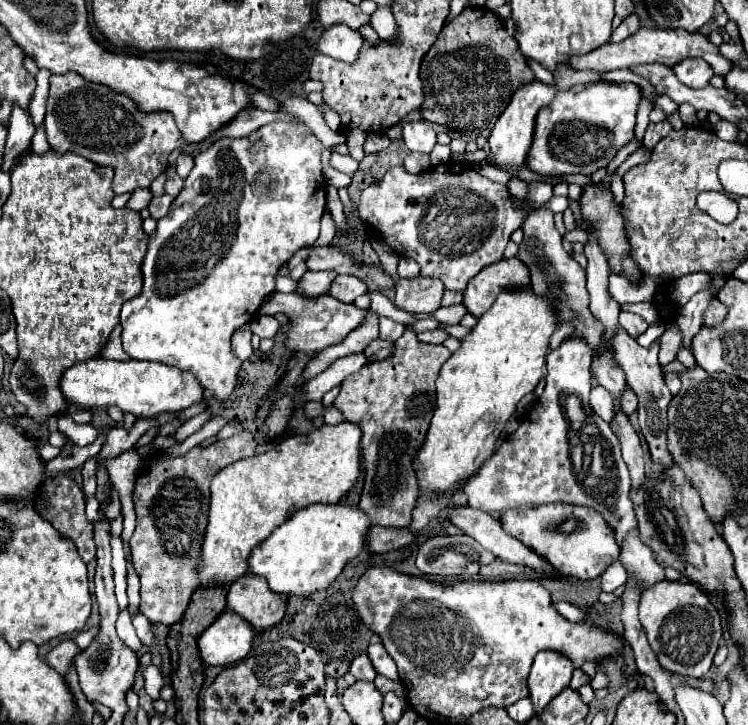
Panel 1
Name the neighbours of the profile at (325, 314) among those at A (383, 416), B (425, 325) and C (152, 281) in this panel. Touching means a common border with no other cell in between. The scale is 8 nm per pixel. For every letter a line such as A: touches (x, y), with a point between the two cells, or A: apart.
A: apart
B: apart
C: touches (263, 301)

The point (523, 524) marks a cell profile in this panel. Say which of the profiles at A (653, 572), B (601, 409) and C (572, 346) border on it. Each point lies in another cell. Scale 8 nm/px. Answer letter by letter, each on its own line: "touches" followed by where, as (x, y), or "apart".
A: touches (619, 552)
B: apart
C: touches (574, 505)

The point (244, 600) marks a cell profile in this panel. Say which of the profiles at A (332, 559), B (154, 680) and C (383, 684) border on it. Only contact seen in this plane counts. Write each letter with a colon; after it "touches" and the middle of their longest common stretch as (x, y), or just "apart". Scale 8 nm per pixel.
A: touches (266, 583)
B: apart
C: apart

